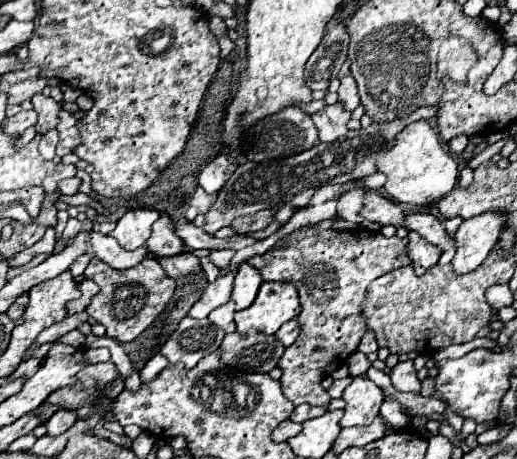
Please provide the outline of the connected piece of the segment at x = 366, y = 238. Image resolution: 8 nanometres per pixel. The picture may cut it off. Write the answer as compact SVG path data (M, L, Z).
M311 226L297 230L299 242L269 250L261 256L253 256L247 262L261 272L265 282L299 282L301 334L293 346L285 348L279 368L283 370L281 386L283 394L295 404L323 406L329 404L329 394L321 388L321 380L333 370L347 364L349 356L357 352L357 346L367 330L363 302L367 286L379 276L409 266L407 238L385 238L379 232L335 232L335 230L311 230Z

